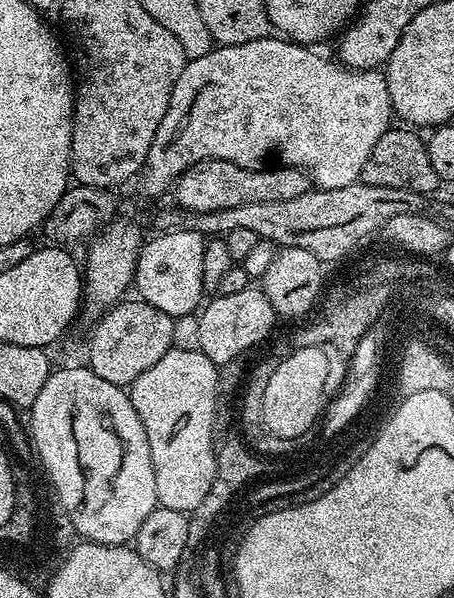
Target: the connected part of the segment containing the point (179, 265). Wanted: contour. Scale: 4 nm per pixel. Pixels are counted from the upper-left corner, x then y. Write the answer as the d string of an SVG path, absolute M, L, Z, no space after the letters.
M190 229L161 231L144 242L141 255L137 260L137 276L135 289L138 289L140 300L151 303L151 307L159 307L168 317L182 317L188 313L197 313L202 304L201 296L206 292L203 287L203 255L205 254L206 238Z

